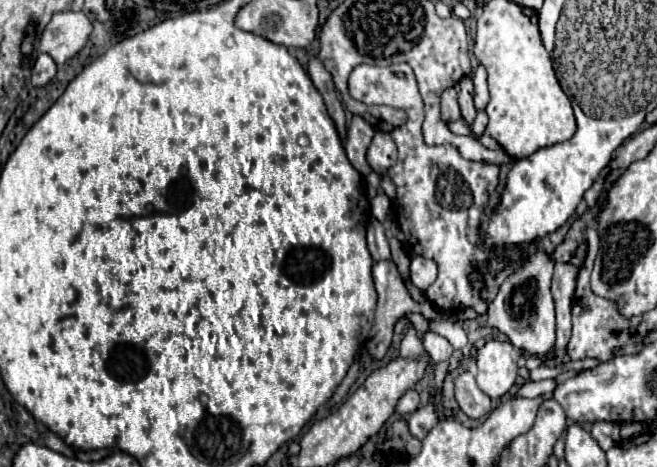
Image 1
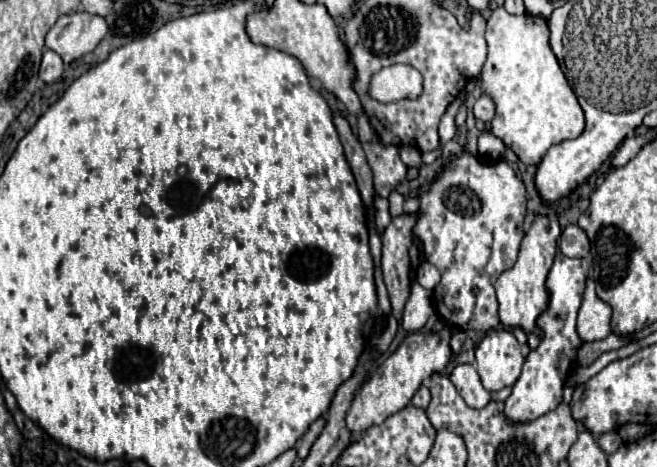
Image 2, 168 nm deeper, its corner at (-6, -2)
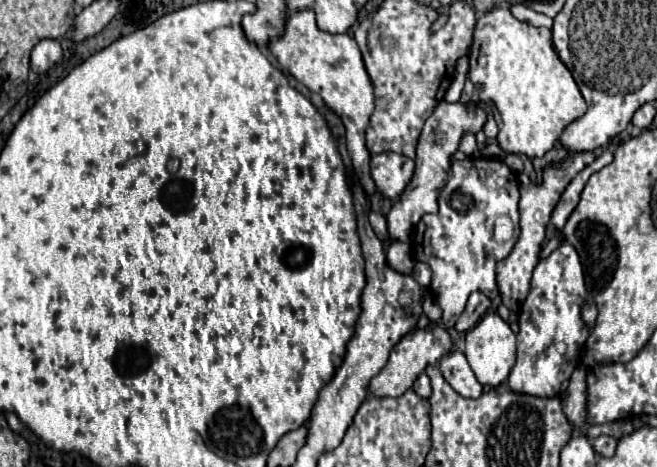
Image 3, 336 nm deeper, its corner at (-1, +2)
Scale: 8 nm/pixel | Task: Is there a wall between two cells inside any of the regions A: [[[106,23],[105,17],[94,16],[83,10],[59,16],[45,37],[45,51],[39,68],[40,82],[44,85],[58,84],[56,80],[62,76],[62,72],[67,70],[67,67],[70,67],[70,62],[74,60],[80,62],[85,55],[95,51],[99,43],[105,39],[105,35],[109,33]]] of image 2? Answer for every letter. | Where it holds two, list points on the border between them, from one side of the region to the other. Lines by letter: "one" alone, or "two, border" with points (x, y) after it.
A: two, border (45, 49), (51, 49), (66, 67)

